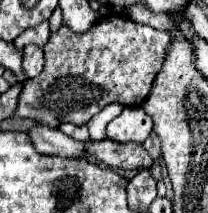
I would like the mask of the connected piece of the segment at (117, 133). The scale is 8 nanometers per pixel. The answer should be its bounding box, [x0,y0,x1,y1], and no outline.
[106,107,152,143]

